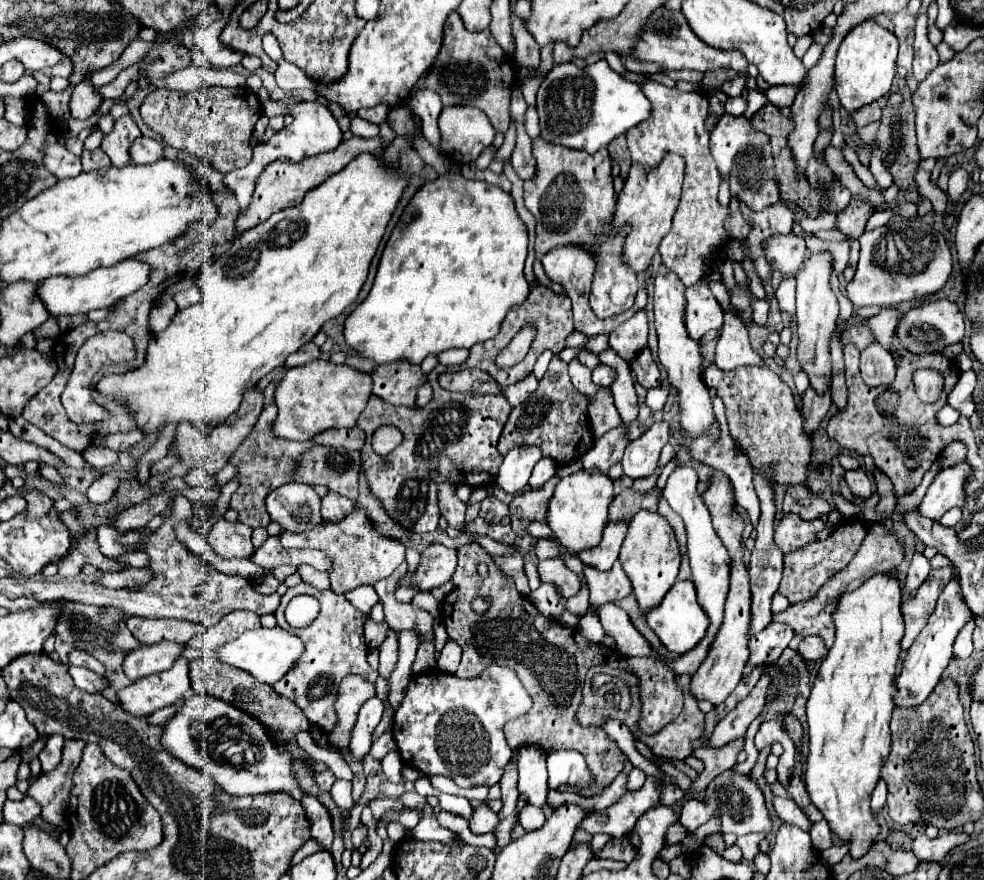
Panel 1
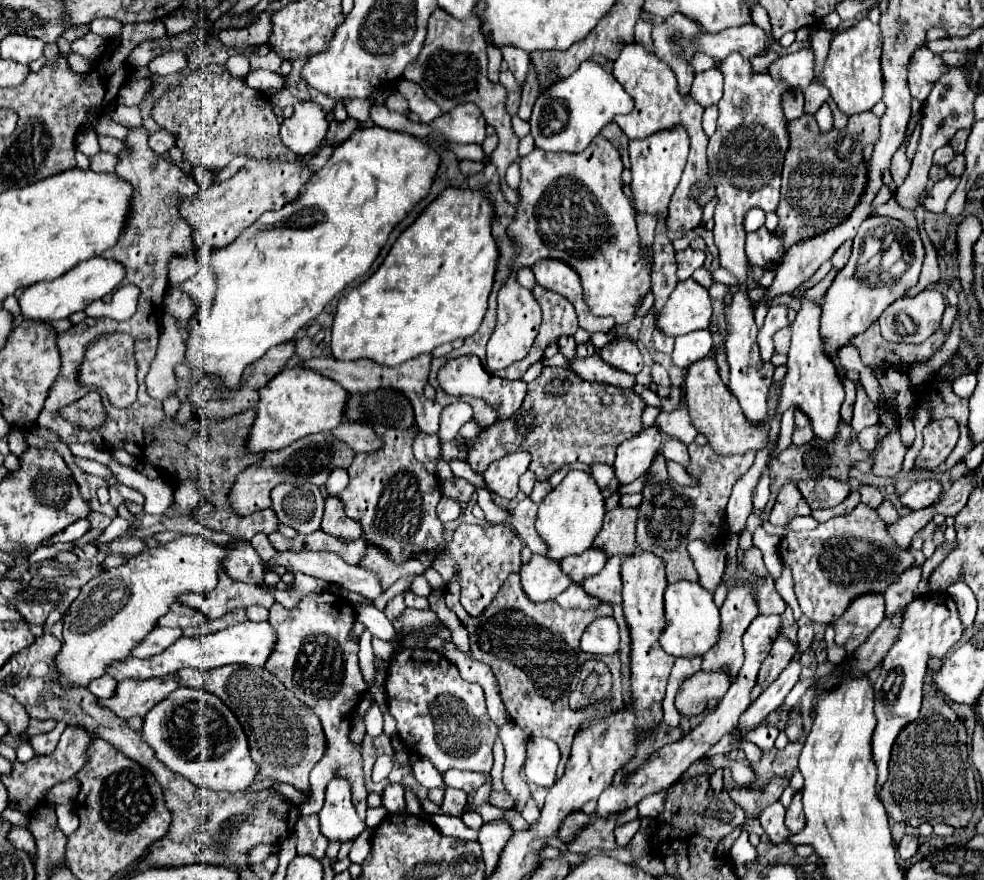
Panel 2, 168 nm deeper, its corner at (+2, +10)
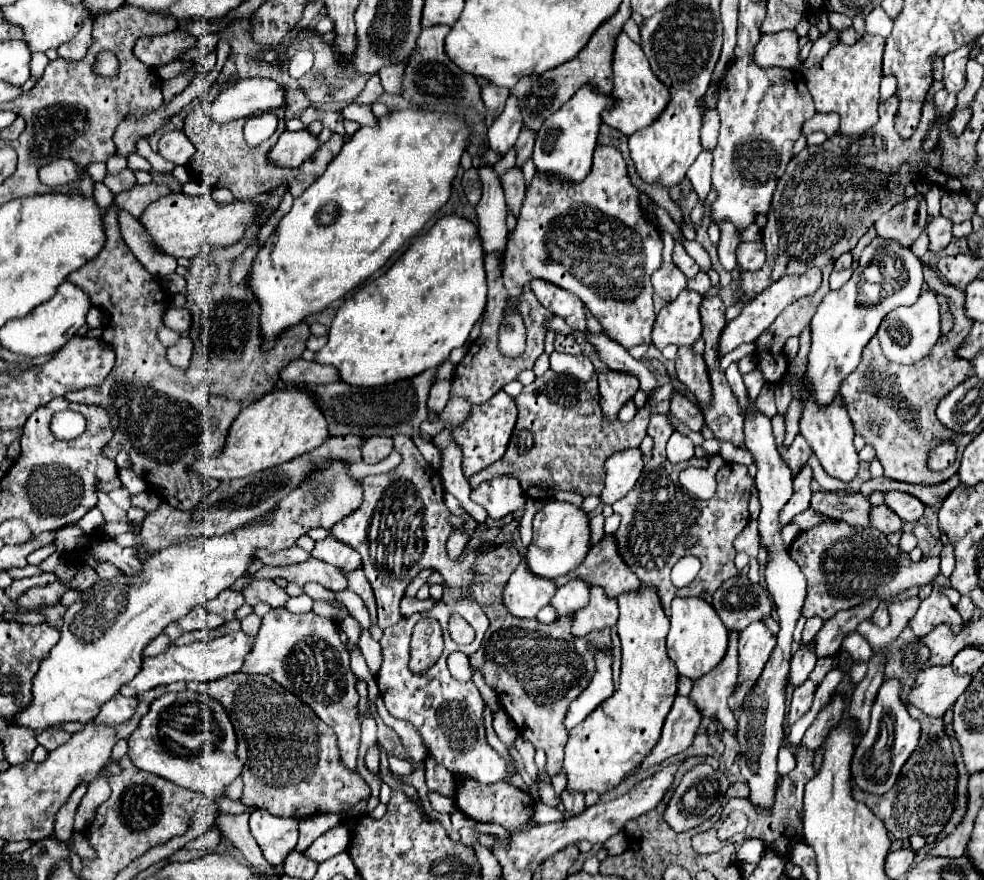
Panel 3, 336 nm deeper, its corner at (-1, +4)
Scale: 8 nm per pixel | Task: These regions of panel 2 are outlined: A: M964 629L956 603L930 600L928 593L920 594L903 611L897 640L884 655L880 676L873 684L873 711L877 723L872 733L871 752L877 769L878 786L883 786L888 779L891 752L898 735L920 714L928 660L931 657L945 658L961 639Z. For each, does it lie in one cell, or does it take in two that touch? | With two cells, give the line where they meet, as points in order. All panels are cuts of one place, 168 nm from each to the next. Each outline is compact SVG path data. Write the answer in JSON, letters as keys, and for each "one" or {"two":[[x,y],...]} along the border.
{"A":"one"}

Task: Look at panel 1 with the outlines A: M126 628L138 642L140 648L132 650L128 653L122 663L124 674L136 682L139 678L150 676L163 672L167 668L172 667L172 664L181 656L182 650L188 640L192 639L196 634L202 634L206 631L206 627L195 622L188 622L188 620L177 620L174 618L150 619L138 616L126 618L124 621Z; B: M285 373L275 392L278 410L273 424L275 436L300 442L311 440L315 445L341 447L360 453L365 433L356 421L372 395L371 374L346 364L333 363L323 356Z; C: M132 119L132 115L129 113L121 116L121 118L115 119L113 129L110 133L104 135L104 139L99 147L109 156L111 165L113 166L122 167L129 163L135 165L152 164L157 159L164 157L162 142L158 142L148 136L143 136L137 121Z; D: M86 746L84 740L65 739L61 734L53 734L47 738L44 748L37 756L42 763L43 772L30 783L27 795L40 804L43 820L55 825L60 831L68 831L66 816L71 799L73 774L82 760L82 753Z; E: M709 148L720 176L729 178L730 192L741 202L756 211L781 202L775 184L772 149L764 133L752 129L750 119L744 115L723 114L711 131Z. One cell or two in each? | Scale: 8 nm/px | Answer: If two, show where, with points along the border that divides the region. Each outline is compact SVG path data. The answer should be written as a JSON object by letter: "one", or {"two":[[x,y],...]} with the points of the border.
{"A":{"two":[[141,645],[151,645],[166,640],[174,641],[183,647]]},"B":{"two":[[356,426],[329,427],[316,433],[311,439]]},"C":{"two":[[142,135],[129,146],[128,157],[130,162]]},"D":{"two":[[65,739],[60,752],[59,762],[49,771],[43,772]]},"E":"one"}

